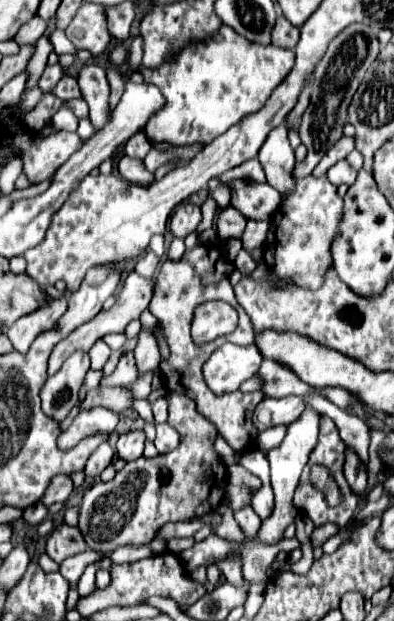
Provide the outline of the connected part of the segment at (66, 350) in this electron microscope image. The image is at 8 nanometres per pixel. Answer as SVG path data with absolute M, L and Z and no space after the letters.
M130 272L126 278L124 278L124 284L120 286L118 290L118 300L116 304L110 308L110 310L102 310L94 316L94 320L82 324L80 328L76 328L68 338L64 338L62 342L58 342L50 354L50 364L48 364L48 374L56 374L64 360L70 356L70 352L74 350L84 350L88 352L92 348L92 344L98 340L98 338L104 338L106 334L112 334L112 332L124 332L124 328L132 322L132 320L138 320L140 314L148 308L148 302L150 302L150 296L152 296L152 290L154 290L154 282L152 280L146 280L146 278L140 278L138 274Z

